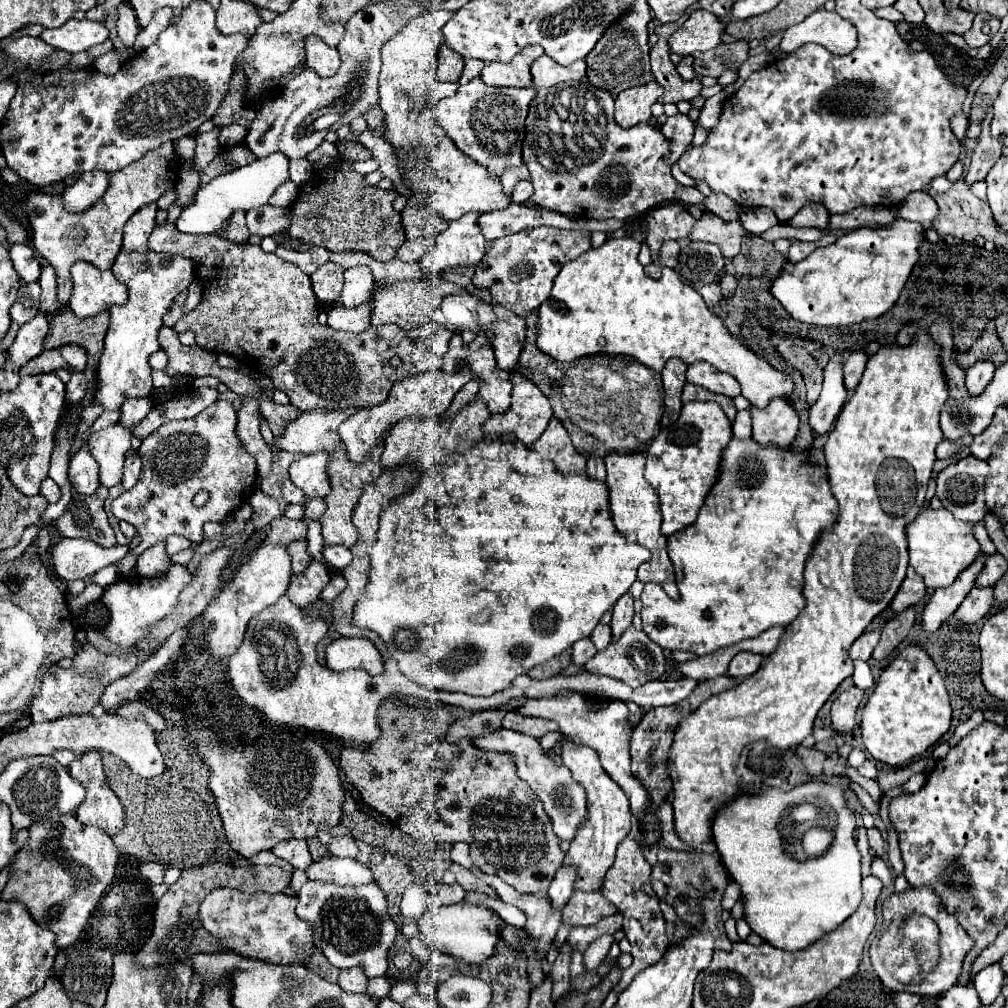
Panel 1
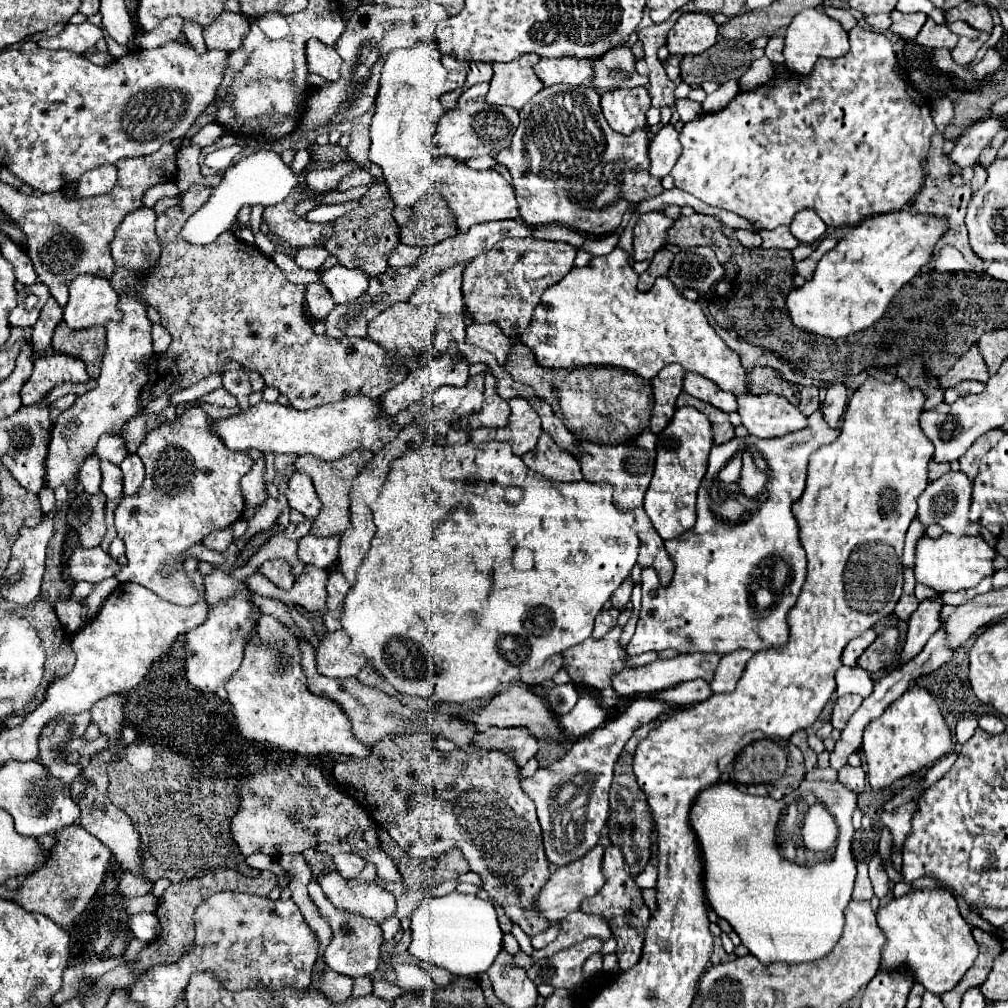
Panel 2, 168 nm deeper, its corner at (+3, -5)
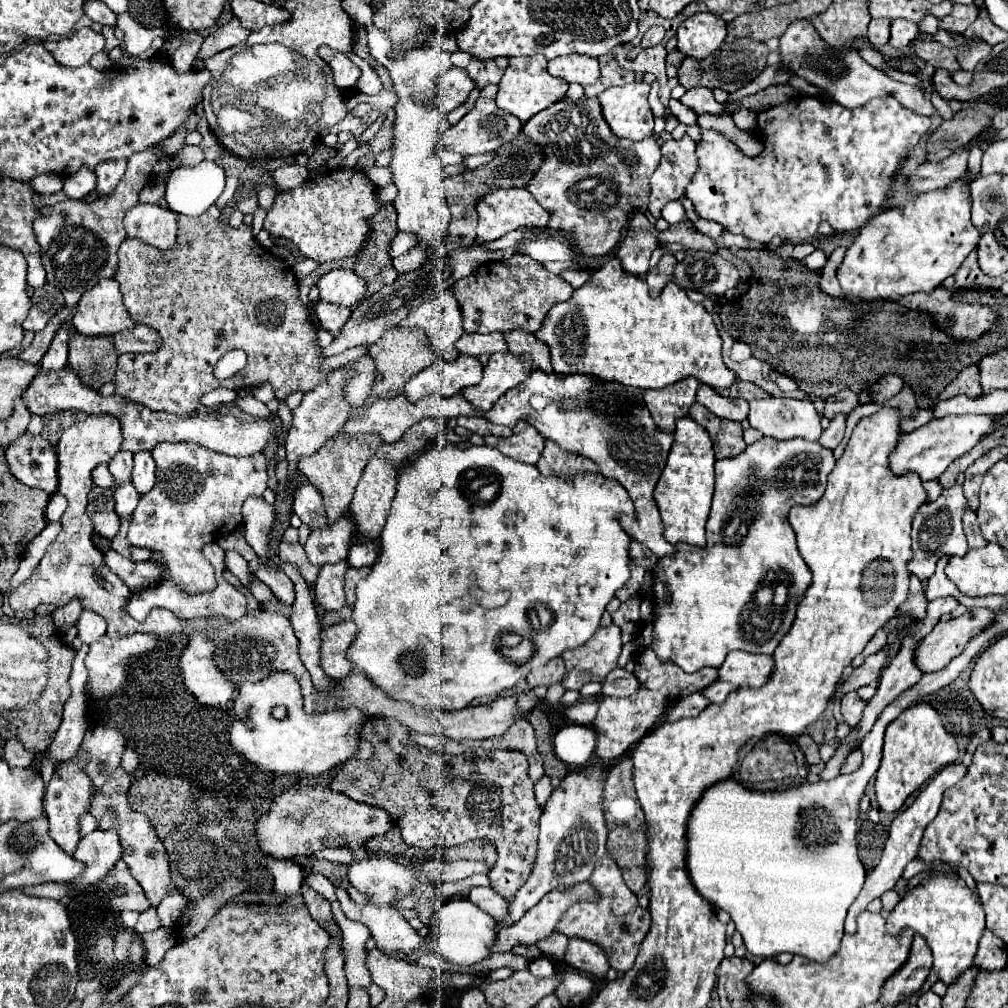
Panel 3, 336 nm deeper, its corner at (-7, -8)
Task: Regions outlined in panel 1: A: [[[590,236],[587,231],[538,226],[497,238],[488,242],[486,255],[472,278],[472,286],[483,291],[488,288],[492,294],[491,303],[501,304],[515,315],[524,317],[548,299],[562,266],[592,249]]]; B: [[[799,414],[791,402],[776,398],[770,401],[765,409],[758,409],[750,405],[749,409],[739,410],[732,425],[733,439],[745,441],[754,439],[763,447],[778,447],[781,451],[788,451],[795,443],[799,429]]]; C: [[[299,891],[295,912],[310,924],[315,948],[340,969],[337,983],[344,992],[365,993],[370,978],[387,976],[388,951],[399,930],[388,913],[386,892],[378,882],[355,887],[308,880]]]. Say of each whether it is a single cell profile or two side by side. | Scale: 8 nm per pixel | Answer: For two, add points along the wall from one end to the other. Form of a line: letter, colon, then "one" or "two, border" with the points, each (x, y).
A: one
B: two, border (750, 408), (751, 423), (751, 438)
C: two, border (340, 969), (357, 966), (369, 978)

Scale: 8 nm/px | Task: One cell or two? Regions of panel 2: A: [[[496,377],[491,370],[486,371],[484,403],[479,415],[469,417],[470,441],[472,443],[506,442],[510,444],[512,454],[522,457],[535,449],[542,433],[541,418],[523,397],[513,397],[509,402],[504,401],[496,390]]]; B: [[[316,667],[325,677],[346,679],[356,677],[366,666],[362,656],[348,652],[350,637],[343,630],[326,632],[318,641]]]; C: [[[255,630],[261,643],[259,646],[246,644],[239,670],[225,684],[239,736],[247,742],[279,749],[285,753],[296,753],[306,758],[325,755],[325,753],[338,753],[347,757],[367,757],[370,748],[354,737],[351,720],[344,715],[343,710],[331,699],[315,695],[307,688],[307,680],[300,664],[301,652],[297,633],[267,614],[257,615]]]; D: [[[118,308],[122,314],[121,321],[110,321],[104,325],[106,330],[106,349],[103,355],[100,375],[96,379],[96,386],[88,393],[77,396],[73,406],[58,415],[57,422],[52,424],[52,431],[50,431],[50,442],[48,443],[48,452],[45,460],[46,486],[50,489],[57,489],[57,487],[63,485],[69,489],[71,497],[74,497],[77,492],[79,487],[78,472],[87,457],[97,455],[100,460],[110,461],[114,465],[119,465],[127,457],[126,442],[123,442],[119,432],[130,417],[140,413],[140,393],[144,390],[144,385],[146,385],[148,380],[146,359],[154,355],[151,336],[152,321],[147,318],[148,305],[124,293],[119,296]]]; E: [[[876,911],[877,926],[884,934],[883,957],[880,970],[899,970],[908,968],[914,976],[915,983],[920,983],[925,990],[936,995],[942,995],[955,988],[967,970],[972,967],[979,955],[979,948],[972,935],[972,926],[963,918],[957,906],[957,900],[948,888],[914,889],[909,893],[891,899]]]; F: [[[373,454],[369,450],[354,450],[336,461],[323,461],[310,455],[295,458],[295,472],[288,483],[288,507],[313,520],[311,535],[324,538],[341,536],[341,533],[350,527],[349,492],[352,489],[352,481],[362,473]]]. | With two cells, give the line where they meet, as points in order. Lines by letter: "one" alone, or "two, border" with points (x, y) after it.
A: two, border (508, 402), (509, 416), (504, 426), (480, 427), (470, 431)
B: one
C: one
D: two, border (118, 433), (104, 433), (96, 443), (94, 454)
E: one
F: two, border (295, 471), (302, 471), (310, 478), (316, 495), (320, 500), (320, 508), (313, 520)

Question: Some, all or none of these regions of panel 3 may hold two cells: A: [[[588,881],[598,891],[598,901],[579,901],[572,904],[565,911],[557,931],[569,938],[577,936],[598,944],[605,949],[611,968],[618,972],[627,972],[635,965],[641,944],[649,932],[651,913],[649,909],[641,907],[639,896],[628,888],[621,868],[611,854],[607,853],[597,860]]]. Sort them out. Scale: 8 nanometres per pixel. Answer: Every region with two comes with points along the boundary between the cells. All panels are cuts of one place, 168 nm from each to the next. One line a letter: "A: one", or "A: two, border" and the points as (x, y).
A: one

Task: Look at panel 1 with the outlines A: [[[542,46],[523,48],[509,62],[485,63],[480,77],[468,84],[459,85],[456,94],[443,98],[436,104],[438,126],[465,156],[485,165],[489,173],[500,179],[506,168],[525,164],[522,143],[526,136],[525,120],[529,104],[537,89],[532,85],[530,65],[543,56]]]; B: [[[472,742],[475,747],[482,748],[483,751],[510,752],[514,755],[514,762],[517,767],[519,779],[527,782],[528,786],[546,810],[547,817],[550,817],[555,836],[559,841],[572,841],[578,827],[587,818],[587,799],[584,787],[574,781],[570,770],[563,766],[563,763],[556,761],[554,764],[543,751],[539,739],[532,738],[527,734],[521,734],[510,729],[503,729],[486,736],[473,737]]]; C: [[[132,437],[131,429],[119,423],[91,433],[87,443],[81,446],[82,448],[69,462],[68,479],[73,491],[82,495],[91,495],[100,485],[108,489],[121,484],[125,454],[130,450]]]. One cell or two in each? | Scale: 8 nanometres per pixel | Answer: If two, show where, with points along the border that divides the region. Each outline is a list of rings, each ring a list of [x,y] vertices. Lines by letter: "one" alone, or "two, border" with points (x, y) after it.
A: two, border (479, 79), (490, 86), (532, 86)
B: one
C: two, border (86, 444), (97, 464), (98, 481), (101, 484)

